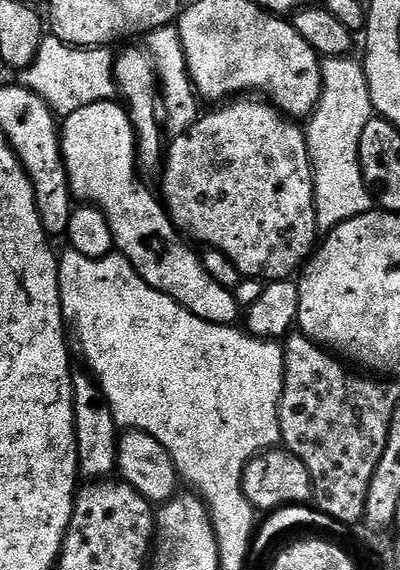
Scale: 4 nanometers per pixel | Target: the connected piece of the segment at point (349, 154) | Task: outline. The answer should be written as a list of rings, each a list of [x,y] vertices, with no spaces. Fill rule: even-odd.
[[[351,55],[327,57],[321,63],[322,90],[320,100],[312,115],[307,117],[304,137],[308,143],[308,157],[312,163],[312,181],[316,195],[316,226],[320,230],[331,230],[350,218],[373,211],[372,191],[366,186],[360,165],[360,143],[362,130],[374,119],[374,109],[370,98],[370,86],[366,82],[363,63],[352,60]]]

